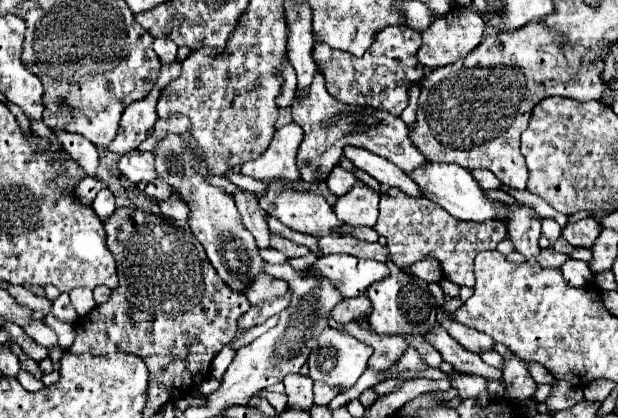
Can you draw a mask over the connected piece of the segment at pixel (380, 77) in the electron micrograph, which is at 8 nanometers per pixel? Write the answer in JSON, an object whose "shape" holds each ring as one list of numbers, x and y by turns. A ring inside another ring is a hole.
{"shape":[[387,26,375,34,371,48,361,58,353,56,351,52,333,50,327,44,315,44,313,60,317,66,323,66,321,72,327,84,327,92,339,102,349,106,371,106,399,116,409,102,409,86,419,84,425,76,425,68,417,60,419,44,419,32,405,26]]}

